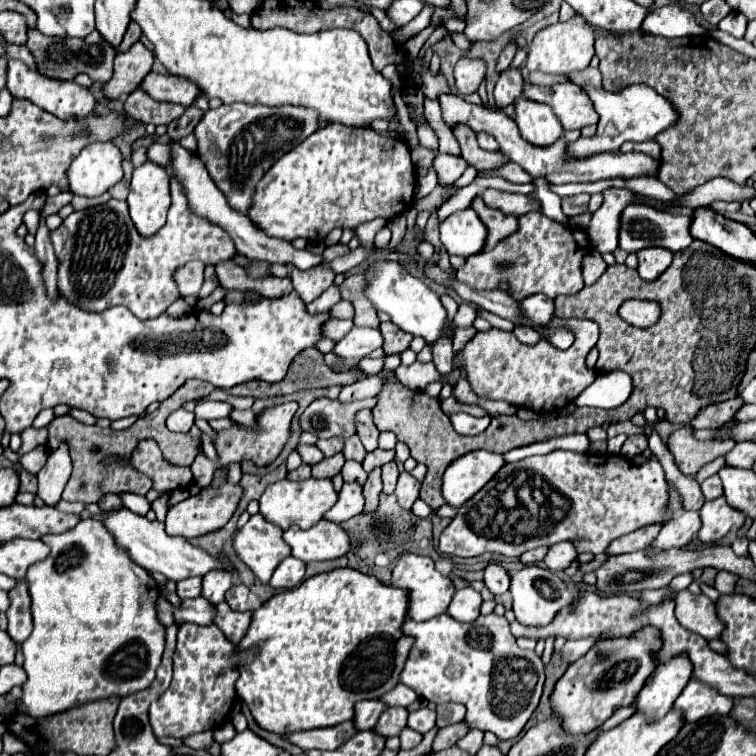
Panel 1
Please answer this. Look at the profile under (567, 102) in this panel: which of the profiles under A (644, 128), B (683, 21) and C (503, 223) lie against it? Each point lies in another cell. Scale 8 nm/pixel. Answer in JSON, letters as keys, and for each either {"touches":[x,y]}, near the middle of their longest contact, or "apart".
{"A":{"touches":[592,104]},"B":"apart","C":"apart"}

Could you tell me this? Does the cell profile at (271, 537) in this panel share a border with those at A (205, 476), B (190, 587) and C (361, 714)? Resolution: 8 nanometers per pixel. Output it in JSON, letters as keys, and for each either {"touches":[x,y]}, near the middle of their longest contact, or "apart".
{"A":"apart","B":"apart","C":"apart"}

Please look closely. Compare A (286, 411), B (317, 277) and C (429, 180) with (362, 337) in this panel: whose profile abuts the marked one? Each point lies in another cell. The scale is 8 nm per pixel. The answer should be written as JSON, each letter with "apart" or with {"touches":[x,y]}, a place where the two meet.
{"A":"apart","B":"apart","C":"apart"}

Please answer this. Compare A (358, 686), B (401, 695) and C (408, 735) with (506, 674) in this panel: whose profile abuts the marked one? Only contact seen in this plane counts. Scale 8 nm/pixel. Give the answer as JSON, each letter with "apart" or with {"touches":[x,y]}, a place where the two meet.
{"A":{"touches":[410,649]},"B":{"touches":[410,688]},"C":"apart"}

